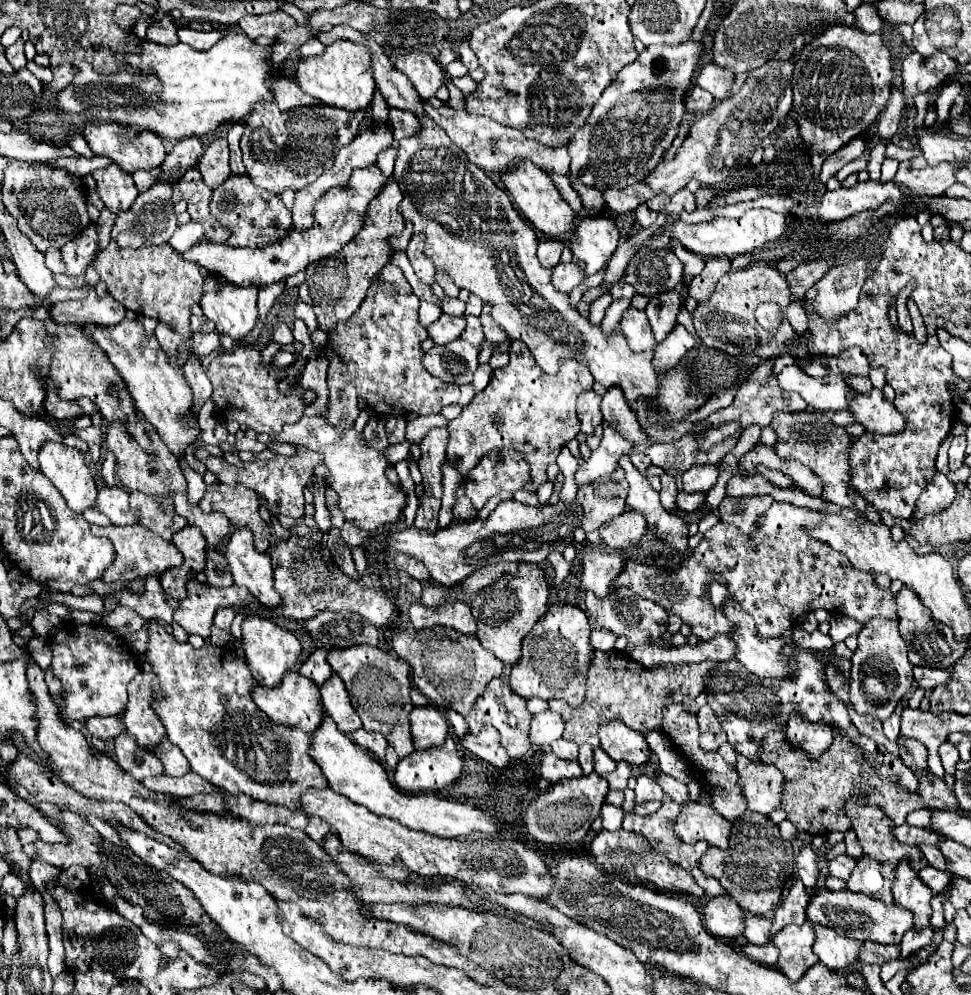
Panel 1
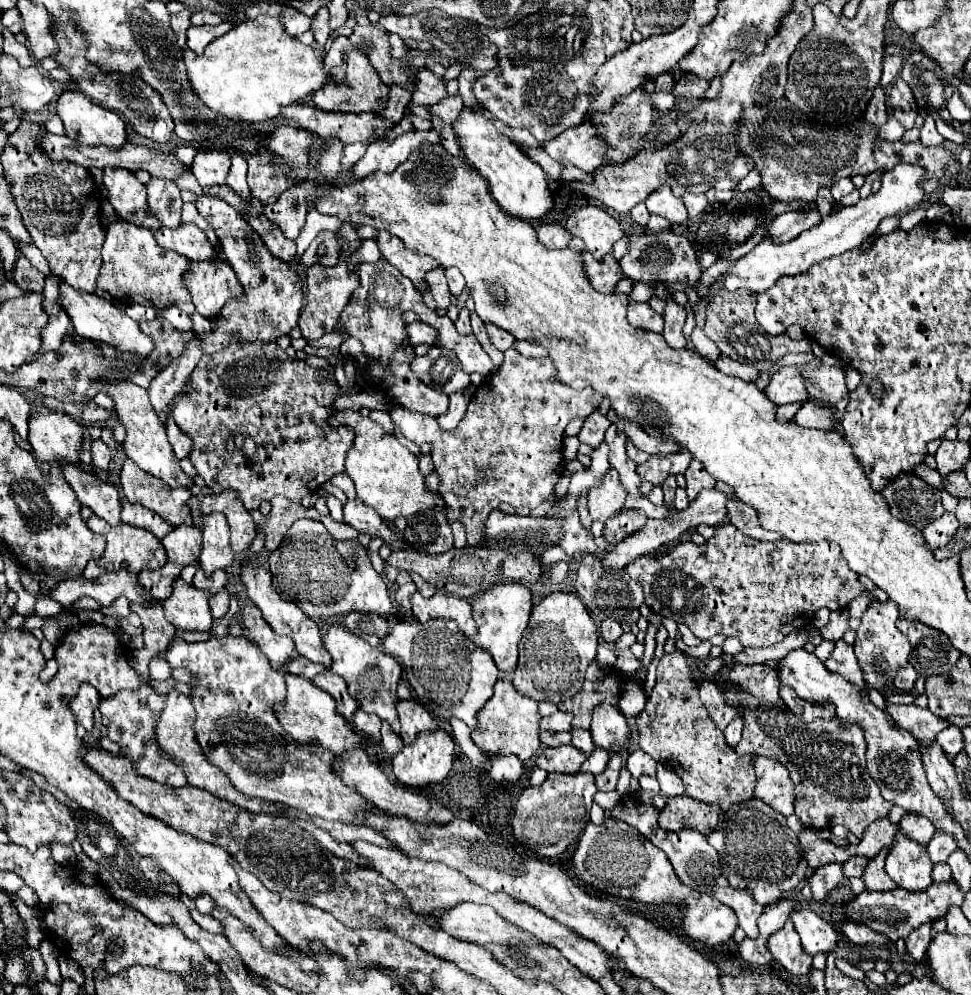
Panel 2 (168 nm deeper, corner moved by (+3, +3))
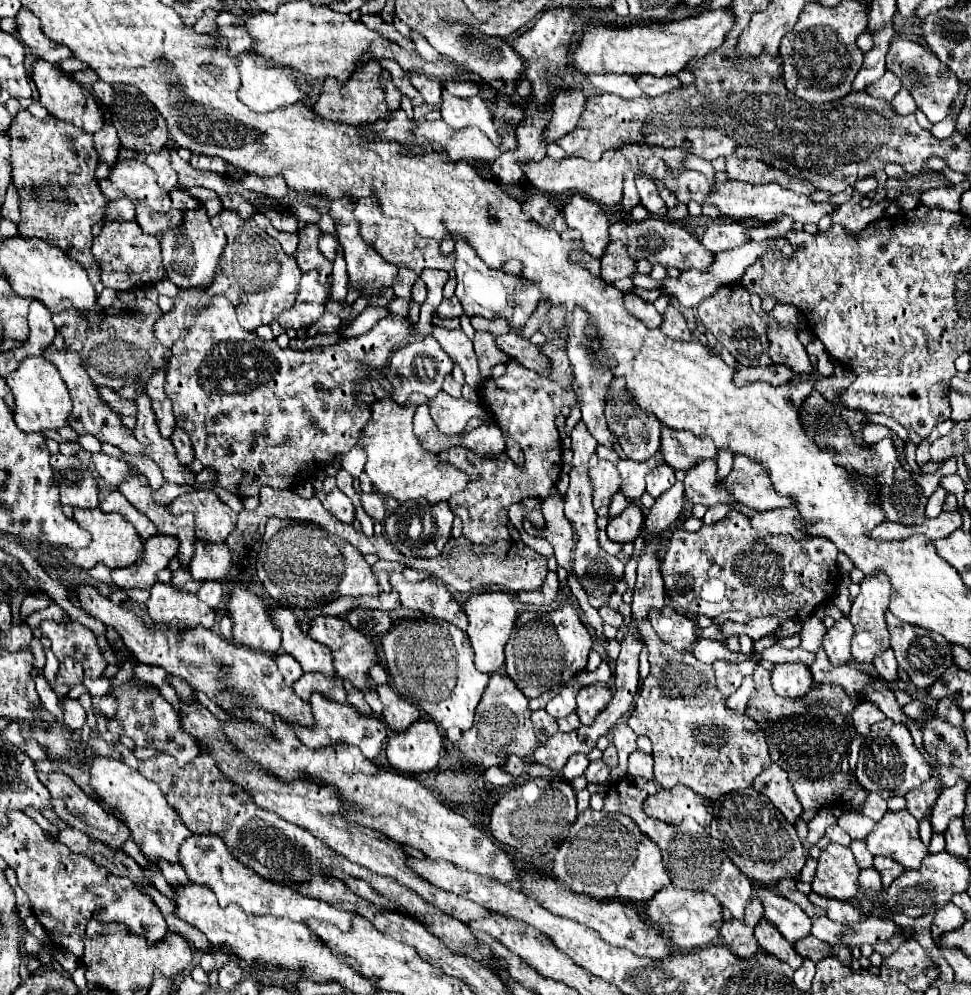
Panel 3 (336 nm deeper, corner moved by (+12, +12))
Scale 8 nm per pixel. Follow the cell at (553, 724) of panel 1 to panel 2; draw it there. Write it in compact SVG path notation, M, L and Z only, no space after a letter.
M556 711L548 717L542 717L540 721L540 731L550 731L550 733L560 733L560 731L570 731L570 721L572 721L572 713L562 713Z

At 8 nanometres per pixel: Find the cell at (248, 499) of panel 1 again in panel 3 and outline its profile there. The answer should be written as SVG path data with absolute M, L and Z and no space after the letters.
M211 490L183 494L171 502L169 510L173 514L191 512L195 516L195 536L201 542L225 542L237 524L237 512L225 506Z

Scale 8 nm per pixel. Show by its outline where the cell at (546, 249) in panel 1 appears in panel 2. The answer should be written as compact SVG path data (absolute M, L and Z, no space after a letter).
M542 225L538 231L538 239L548 249L562 249L570 241L570 233L558 225Z

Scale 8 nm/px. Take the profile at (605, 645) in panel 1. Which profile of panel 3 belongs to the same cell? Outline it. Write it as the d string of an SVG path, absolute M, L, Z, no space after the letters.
M603 606L603 608L599 608L599 614L601 614L601 618L603 618L605 624L611 624L615 628L619 628L623 624L623 616L621 616L619 610L613 610L609 606Z

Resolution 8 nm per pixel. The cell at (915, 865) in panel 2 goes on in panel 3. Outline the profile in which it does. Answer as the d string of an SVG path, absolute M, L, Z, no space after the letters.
M907 810L885 812L865 842L871 854L889 856L907 870L919 868L929 852L919 840L919 822Z

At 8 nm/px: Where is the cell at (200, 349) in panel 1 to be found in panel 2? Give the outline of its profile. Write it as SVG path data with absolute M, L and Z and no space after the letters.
M194 335L194 339L188 341L188 345L184 345L184 351L180 353L180 357L176 357L176 361L172 361L152 379L148 387L150 401L152 401L152 407L162 415L162 421L166 421L174 395L178 395L184 389L184 383L194 371L202 353L204 353L202 339Z

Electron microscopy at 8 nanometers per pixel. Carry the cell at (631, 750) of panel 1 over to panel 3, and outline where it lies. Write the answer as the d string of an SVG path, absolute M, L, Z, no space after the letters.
M603 682L583 686L577 694L577 716L581 724L591 726L595 716L609 704L611 700L611 688Z

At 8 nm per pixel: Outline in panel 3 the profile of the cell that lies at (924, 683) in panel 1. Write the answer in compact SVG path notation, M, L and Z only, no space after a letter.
M887 648L887 650L883 650L883 652L879 652L879 654L875 656L873 668L875 668L877 676L883 678L885 682L897 680L897 660L895 660L891 648Z

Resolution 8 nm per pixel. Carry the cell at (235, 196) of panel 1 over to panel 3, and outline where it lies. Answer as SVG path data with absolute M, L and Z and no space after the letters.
M282 232L282 234L273 234L273 238L279 240L279 244L283 246L283 250L285 250L287 254L293 254L293 252L297 250L297 244L299 244L297 234Z

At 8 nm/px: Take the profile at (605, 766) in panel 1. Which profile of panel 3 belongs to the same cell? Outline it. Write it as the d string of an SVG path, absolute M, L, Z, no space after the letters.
M575 754L575 756L571 756L571 760L567 760L567 764L565 764L565 768L563 768L565 780L571 782L573 778L581 776L587 766L589 766L589 760L587 760L585 754Z

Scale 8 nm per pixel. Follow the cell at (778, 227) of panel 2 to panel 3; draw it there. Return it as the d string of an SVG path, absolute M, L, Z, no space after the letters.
M741 220L741 222L713 222L707 226L703 238L701 238L701 244L711 250L713 254L717 252L723 252L723 250L729 250L729 248L735 248L735 246L741 246L745 242L749 242L749 228L751 226L759 226L763 224L761 220Z

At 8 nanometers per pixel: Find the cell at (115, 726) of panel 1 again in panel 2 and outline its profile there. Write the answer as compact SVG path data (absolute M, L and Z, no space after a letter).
M82 685L72 703L72 713L86 731L94 727L94 711L98 709L98 705L100 705L98 691L92 685Z

